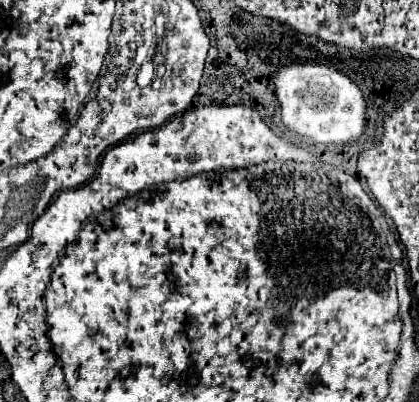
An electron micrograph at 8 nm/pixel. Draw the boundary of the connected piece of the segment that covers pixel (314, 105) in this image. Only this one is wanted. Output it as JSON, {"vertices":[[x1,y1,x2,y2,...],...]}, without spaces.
{"vertices":[[291,63,275,71,273,83,287,129,315,143,347,143,361,137,365,129,365,99,349,77,327,65]]}

